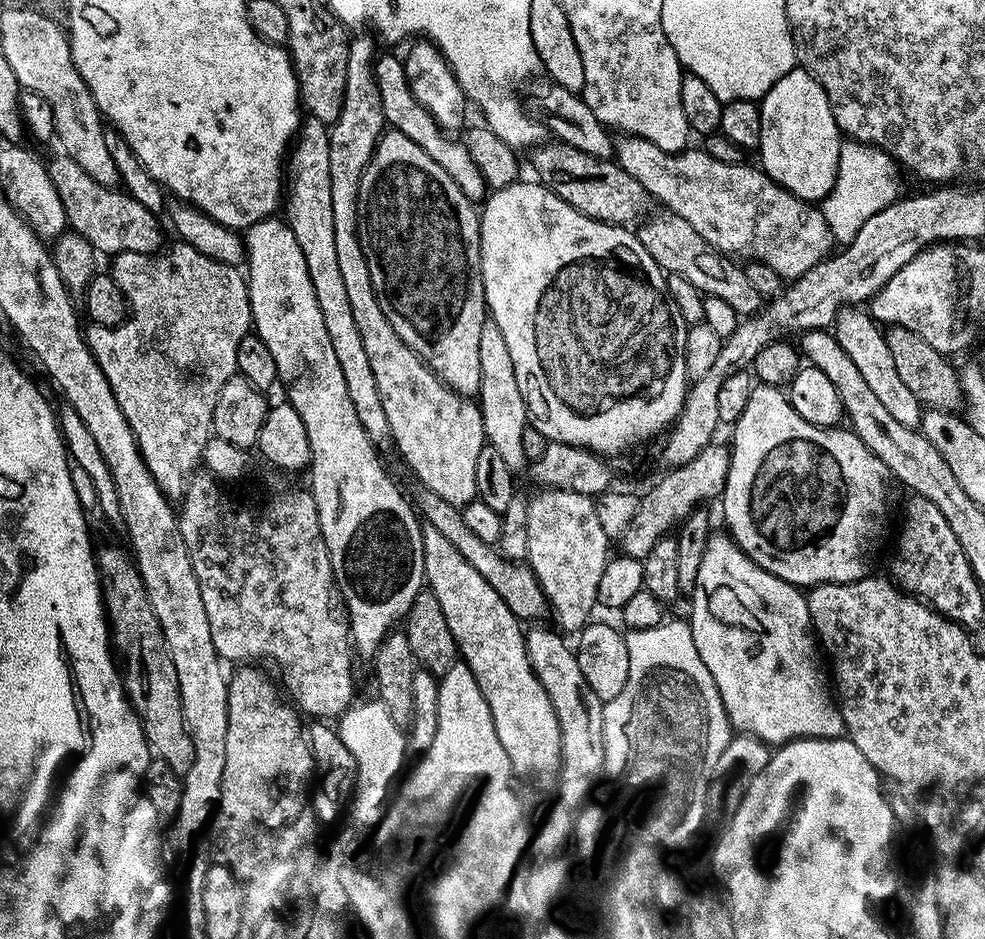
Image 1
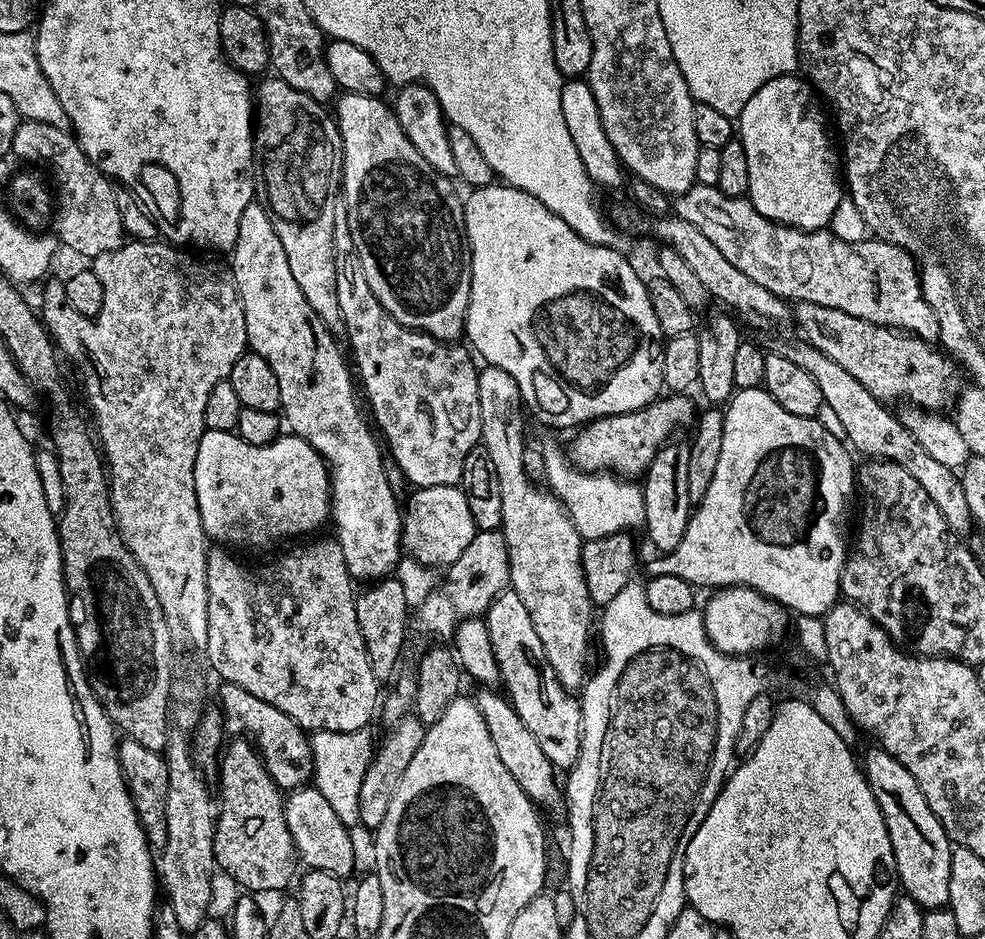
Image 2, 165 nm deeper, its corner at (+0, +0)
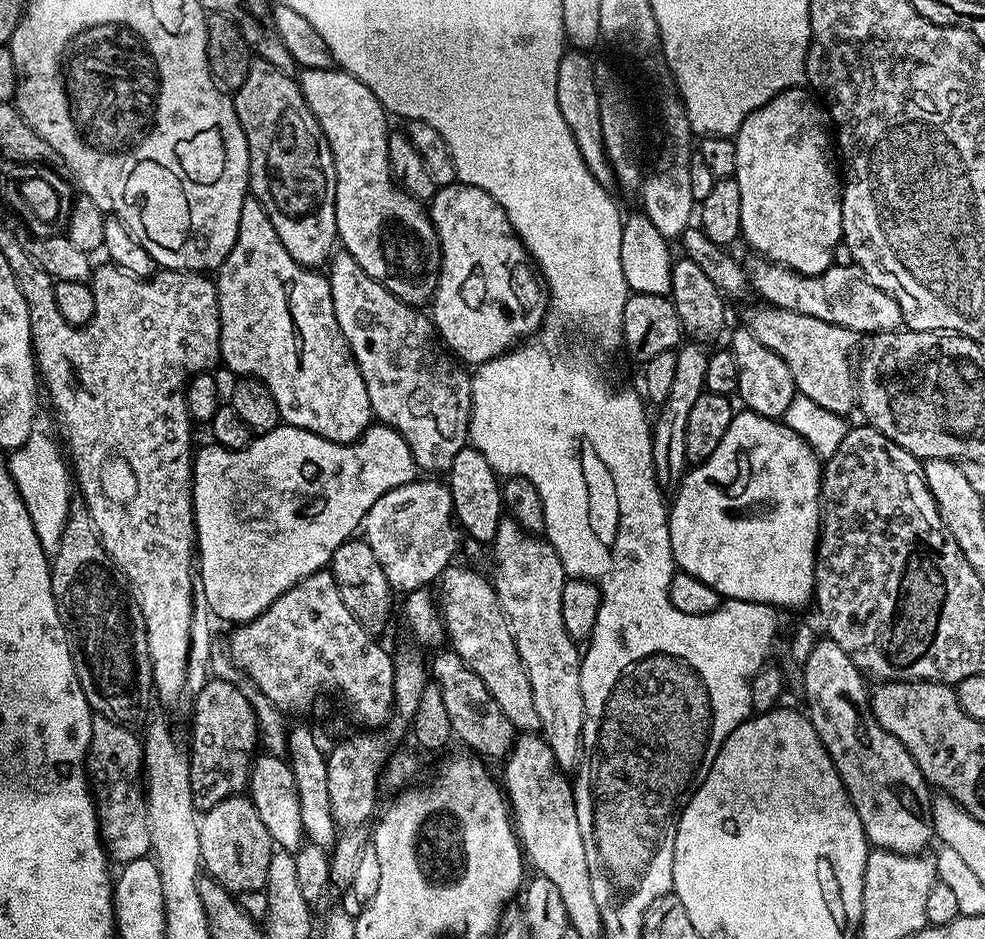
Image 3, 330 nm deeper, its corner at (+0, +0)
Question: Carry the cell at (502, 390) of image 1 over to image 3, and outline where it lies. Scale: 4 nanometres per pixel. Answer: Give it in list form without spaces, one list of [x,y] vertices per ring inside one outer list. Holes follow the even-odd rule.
[[[510,518],[501,519],[498,534],[494,541],[496,548],[496,576],[494,587],[496,596],[512,628],[522,666],[530,678],[530,690],[534,690],[534,706],[538,709],[540,719],[539,731],[545,742],[554,750],[558,766],[565,770],[579,765],[584,746],[584,703],[582,702],[582,682],[580,681],[580,661],[582,652],[577,641],[566,634],[566,625],[562,622],[562,586],[565,582],[564,567],[558,554],[552,549],[547,539],[531,532],[523,532]]]

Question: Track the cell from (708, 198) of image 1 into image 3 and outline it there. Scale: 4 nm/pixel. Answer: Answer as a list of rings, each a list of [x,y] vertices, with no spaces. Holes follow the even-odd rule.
[[[753,255],[752,261],[746,264],[747,279],[750,281],[750,288],[756,291],[761,301],[773,304],[776,308],[794,310],[798,314],[810,314],[810,318],[822,318],[822,322],[837,324],[843,328],[850,329],[857,334],[875,334],[877,332],[895,332],[904,324],[902,310],[890,294],[878,290],[870,278],[866,278],[864,271],[856,264],[833,263],[831,268],[827,268],[822,274],[817,276],[804,276],[801,272],[790,270],[781,264],[774,264],[763,256]]]

